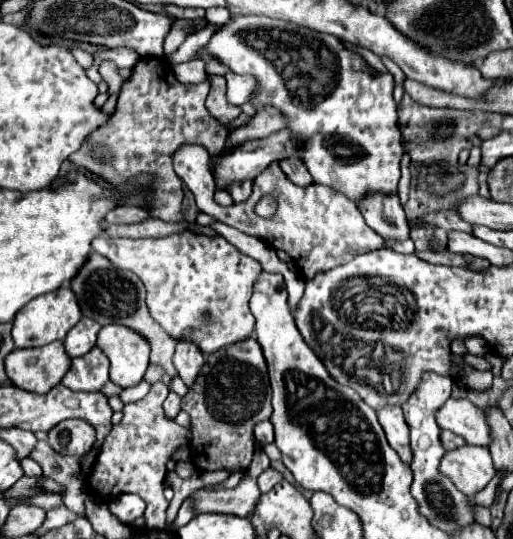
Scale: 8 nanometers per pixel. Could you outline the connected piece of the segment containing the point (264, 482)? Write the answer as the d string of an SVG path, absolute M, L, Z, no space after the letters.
M267 468L261 476L259 476L259 480L257 480L257 484L259 484L259 490L261 492L269 492L277 482L281 482L281 474L275 470L275 468Z

